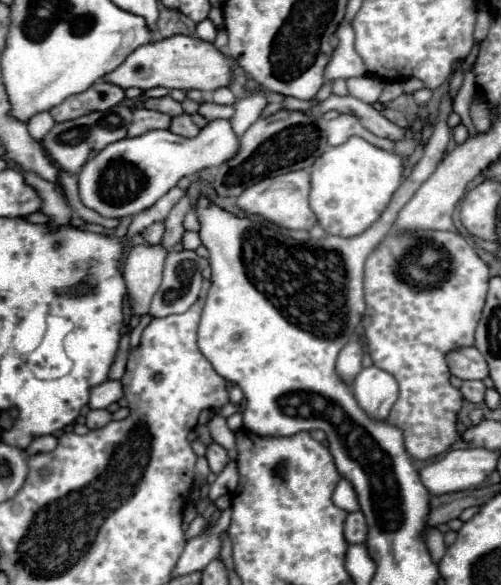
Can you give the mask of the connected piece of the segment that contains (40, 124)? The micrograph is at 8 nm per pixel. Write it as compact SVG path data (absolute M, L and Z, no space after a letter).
M46 111L34 115L34 117L28 121L28 131L30 131L30 135L32 135L38 143L42 143L42 135L46 135L46 131L50 131L50 127L54 127L54 119L52 119L52 115L46 113Z

